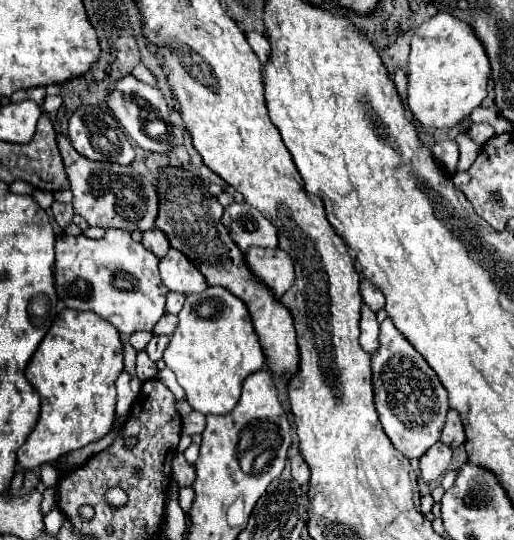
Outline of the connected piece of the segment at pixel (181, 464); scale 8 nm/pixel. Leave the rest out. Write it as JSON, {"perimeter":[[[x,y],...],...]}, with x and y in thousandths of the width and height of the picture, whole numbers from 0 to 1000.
{"perimeter":[[[344,839],[337,846],[337,883],[344,887],[348,902],[364,902],[379,887],[379,865],[364,857],[364,850],[356,846],[356,839]]]}

